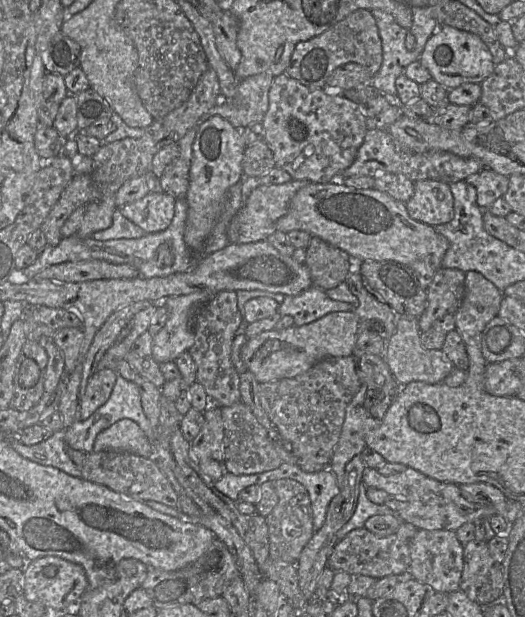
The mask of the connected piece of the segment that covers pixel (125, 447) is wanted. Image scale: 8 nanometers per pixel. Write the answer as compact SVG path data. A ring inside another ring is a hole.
M121 419L100 432L93 452L120 451L152 459L152 447L145 432L130 419Z

